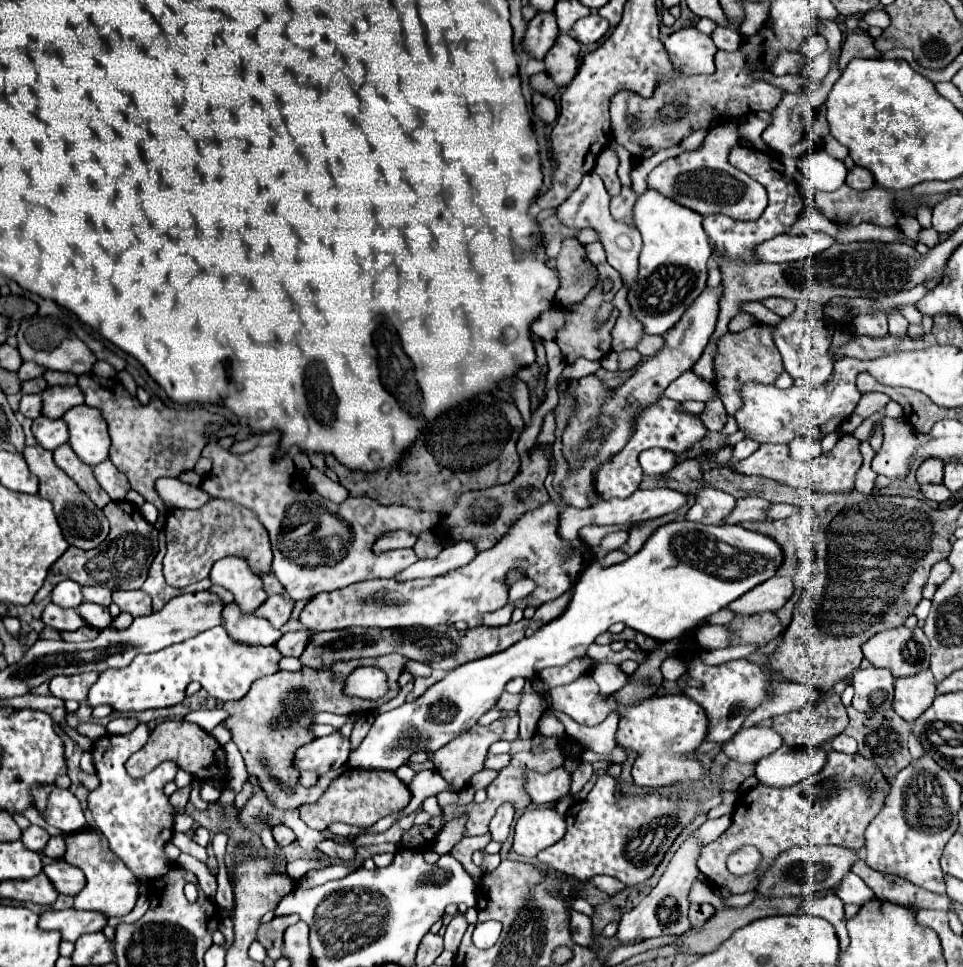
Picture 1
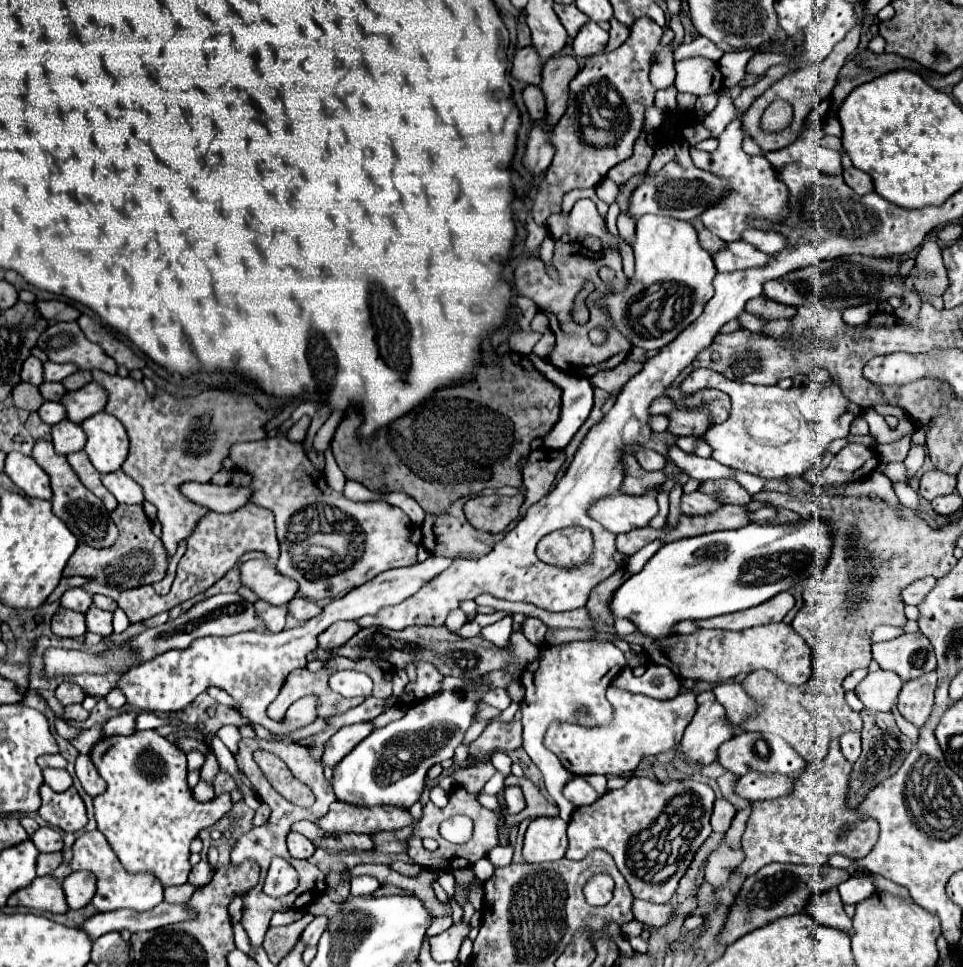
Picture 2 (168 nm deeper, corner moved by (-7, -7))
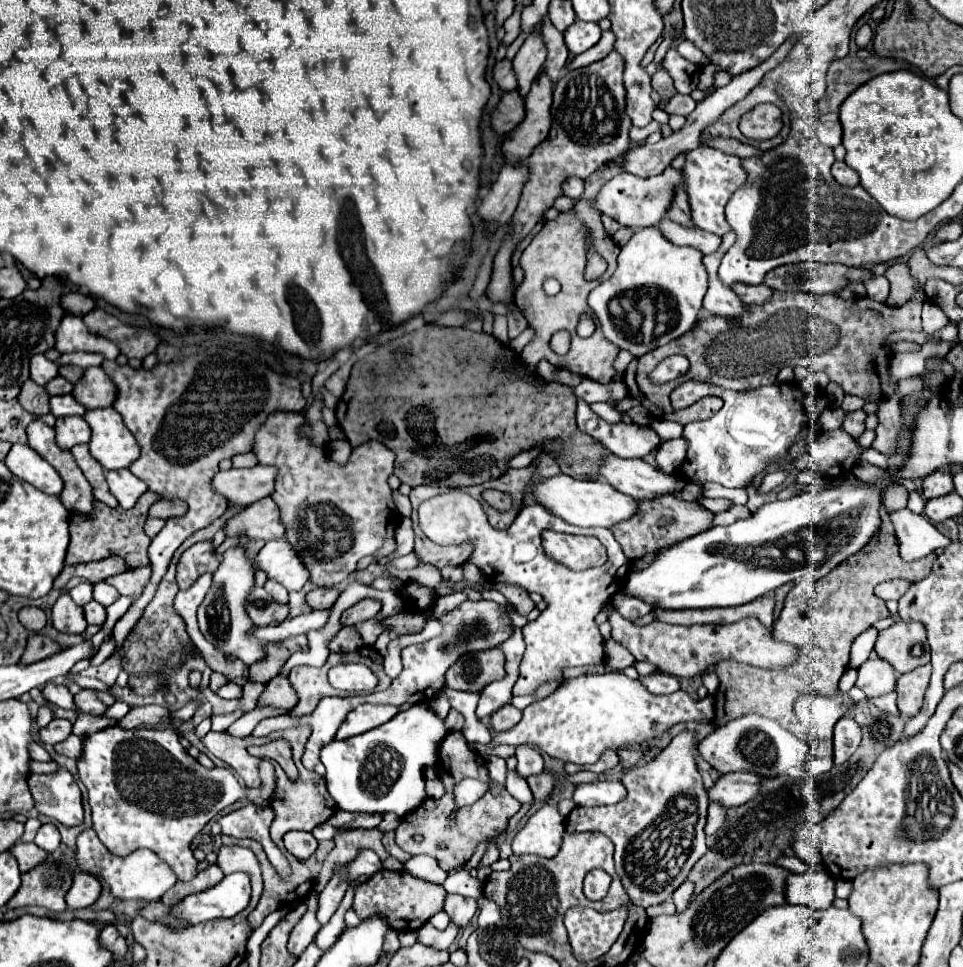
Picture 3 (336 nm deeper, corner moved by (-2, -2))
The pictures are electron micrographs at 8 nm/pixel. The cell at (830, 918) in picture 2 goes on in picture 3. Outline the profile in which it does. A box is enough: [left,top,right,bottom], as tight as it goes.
[784,870,836,908]

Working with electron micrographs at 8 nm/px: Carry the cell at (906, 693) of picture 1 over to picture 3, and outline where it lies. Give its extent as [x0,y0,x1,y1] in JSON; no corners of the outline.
[896,666,932,716]

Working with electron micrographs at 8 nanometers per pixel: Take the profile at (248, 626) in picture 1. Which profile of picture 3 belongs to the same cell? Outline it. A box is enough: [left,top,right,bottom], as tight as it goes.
[264,580,288,602]

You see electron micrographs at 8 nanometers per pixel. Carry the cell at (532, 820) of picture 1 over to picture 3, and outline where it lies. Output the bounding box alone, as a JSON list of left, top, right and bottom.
[512,804,564,858]

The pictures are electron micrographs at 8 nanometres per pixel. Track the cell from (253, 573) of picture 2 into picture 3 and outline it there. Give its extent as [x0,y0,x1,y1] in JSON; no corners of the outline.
[256,536,310,590]

